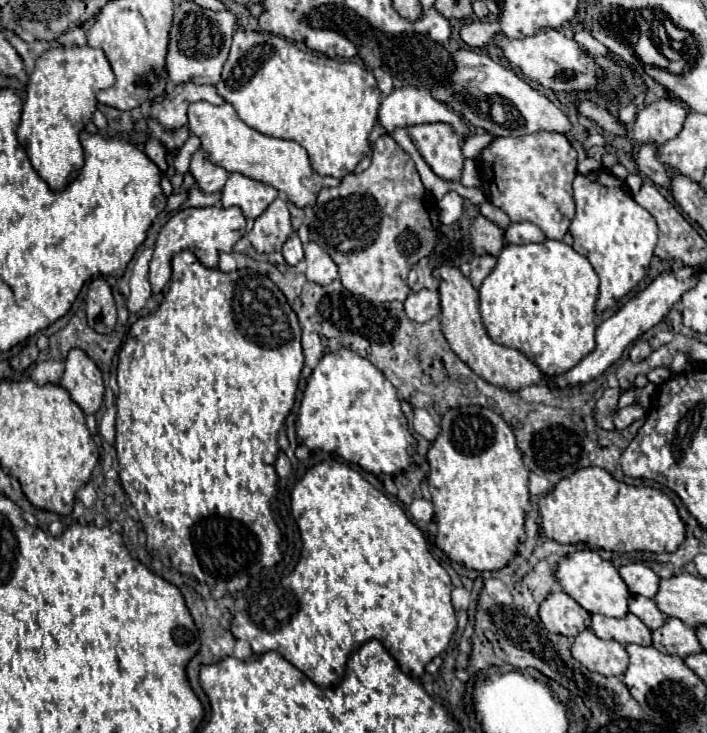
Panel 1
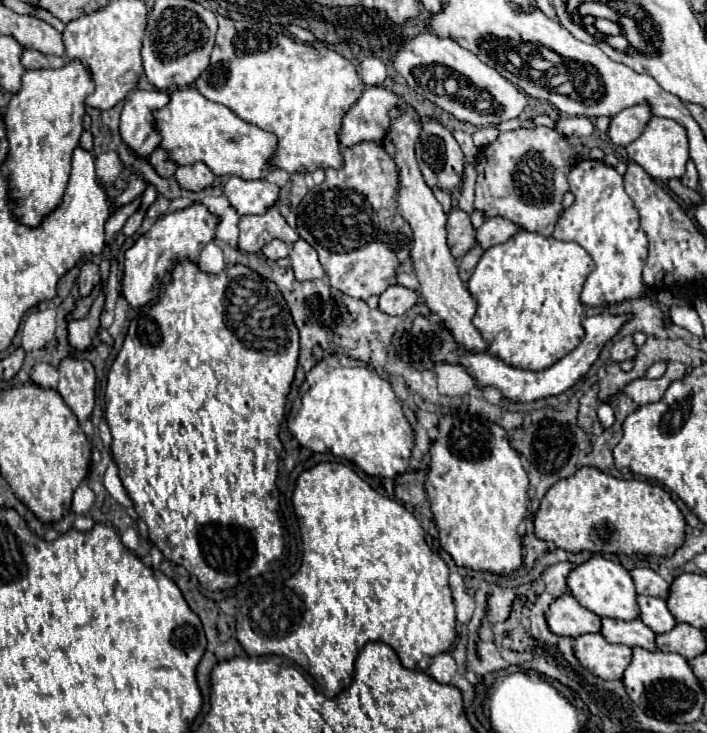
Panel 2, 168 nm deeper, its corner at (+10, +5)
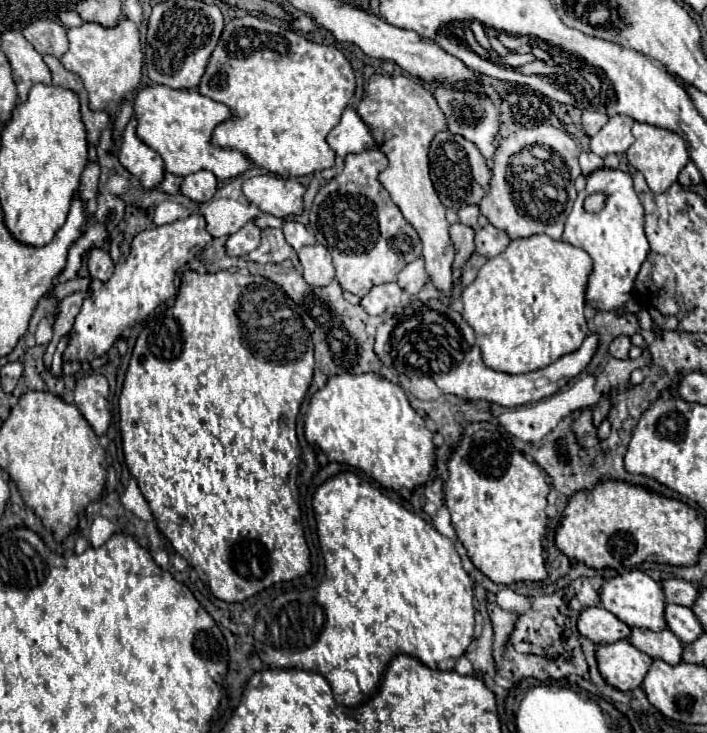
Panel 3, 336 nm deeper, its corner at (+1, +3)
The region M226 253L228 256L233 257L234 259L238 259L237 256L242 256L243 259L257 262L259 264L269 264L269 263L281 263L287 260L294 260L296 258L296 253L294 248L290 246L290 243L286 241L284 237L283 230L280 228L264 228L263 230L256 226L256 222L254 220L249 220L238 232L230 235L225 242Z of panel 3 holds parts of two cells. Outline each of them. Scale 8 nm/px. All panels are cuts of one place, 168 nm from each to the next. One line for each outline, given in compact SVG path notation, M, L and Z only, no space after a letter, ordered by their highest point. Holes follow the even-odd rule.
M249 220L238 232L227 238L225 242L227 255L234 259L238 259L237 256L246 259L249 252L253 252L260 245L261 235L262 229L256 226L254 220Z
M264 228L260 245L253 252L249 252L246 260L259 264L281 263L294 260L296 253L290 243L286 241L280 228Z

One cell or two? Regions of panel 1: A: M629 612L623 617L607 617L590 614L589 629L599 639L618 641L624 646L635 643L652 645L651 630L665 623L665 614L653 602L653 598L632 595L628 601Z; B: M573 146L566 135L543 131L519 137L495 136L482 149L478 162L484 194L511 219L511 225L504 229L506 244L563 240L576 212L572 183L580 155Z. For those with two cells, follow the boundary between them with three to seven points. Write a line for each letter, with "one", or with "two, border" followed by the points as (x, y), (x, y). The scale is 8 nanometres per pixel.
A: two, border (629, 612), (632, 612), (650, 630)
B: two, border (511, 222), (530, 221), (547, 238)

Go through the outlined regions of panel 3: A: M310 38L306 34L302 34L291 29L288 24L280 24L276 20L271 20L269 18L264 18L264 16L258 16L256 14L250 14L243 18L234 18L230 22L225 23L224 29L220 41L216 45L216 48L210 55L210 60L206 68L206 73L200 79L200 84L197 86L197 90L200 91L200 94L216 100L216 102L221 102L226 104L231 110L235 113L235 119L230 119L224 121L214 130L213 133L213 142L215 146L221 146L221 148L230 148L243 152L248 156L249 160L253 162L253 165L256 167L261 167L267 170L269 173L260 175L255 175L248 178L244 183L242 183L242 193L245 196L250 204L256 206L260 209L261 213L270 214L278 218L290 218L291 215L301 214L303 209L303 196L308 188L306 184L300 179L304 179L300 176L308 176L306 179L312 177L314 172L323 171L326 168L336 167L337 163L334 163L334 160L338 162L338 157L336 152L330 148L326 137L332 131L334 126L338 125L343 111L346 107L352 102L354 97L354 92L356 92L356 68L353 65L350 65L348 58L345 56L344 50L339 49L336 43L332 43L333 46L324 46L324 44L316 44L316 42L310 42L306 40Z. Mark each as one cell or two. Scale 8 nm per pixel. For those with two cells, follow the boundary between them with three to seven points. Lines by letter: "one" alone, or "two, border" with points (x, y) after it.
A: two, border (269, 173), (284, 177), (299, 180)

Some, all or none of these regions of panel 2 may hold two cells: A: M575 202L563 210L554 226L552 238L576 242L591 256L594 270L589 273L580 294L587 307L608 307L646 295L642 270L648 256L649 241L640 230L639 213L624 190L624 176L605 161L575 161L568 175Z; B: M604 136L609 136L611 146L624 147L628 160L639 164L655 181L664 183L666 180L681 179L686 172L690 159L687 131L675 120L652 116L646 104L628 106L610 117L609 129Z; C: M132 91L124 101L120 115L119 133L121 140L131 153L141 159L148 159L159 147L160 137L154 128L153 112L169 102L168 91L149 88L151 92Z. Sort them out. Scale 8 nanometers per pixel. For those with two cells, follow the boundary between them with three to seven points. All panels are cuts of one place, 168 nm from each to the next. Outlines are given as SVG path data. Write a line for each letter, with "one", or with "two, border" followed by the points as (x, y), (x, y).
A: one
B: two, border (652, 116), (646, 122), (639, 135), (624, 147)
C: one

